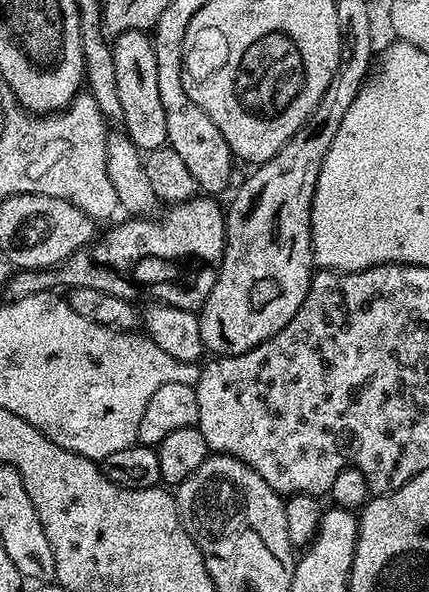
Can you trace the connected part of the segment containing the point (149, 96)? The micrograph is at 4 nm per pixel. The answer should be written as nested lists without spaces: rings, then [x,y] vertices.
[[[129,30],[113,39],[116,64],[116,92],[122,109],[121,125],[132,144],[143,152],[167,145],[168,123],[164,104],[160,101],[160,87],[156,81],[156,52],[153,37],[144,30]]]

